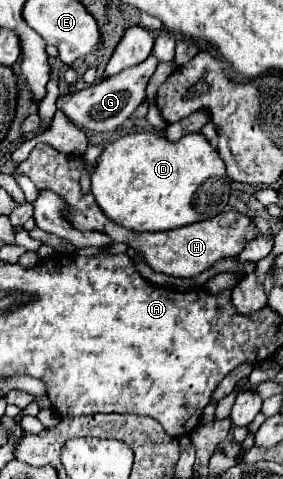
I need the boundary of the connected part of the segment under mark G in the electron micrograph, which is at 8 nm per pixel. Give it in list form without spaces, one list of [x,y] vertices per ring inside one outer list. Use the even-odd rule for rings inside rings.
[[[150,54],[142,64],[134,66],[134,68],[128,68],[110,78],[104,78],[102,82],[88,86],[76,94],[60,96],[58,110],[62,110],[82,130],[94,130],[94,132],[116,130],[146,98],[146,84],[150,80],[150,76],[154,74],[156,66],[158,66],[158,60],[154,58],[154,54]]]

